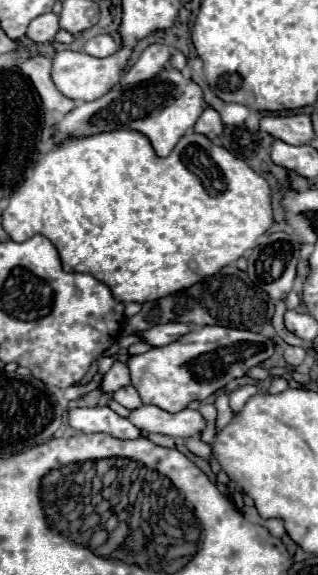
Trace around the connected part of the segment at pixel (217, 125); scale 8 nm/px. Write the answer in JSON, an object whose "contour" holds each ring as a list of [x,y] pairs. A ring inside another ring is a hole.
{"contour":[[[205,108],[203,114],[199,116],[199,120],[195,122],[193,130],[195,130],[197,134],[207,136],[209,140],[215,140],[215,138],[223,132],[223,122],[221,122],[221,118],[219,118],[219,112],[213,110],[213,108]]]}

